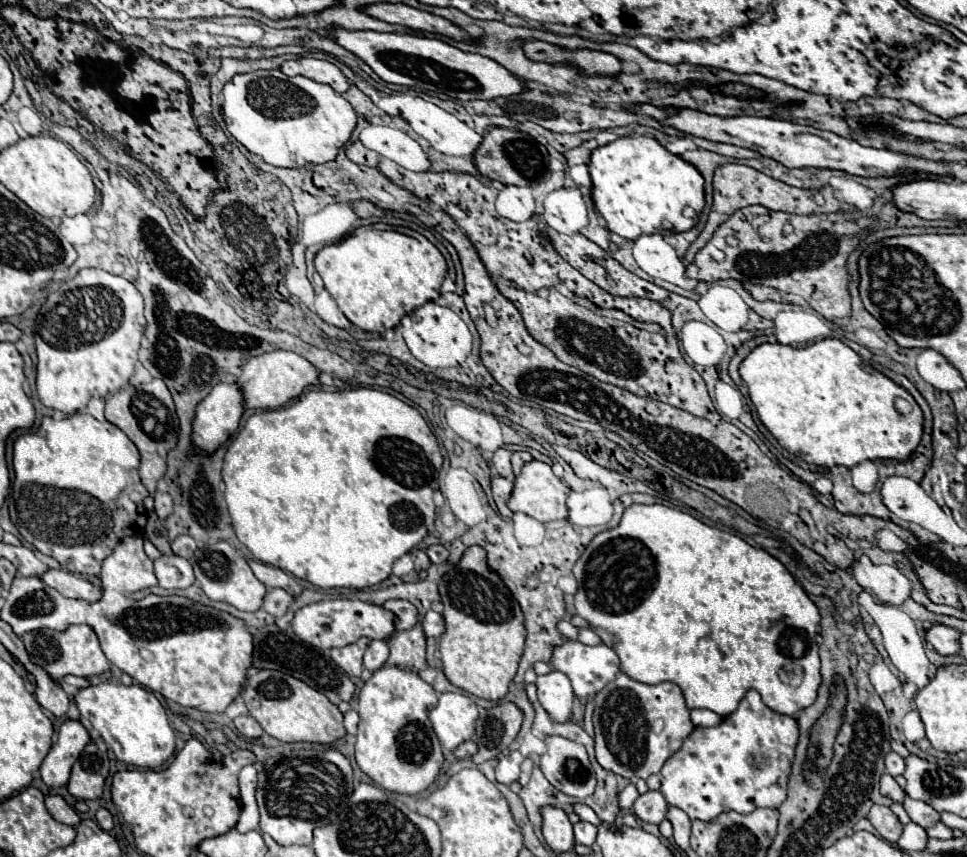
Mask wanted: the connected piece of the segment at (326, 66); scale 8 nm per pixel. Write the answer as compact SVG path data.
M311 57L289 59L281 65L281 71L285 75L303 75L303 77L309 77L313 81L327 83L337 93L345 93L351 87L347 77L341 73L341 69L337 65L333 65L329 61L321 61L321 59L311 59Z

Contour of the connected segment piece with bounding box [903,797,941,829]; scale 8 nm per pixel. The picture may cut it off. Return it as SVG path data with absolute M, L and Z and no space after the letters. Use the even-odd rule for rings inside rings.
M907 797L907 799L903 801L903 807L905 807L905 811L909 813L911 821L917 823L917 825L921 825L921 827L925 827L925 829L927 829L927 827L933 827L935 823L941 821L941 813L939 813L937 809L933 809L929 803L915 801L915 799Z

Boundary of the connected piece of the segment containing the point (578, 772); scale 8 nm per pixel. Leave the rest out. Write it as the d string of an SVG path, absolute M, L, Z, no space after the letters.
M559 735L545 737L545 745L547 751L539 763L545 779L565 795L589 797L597 781L585 747Z

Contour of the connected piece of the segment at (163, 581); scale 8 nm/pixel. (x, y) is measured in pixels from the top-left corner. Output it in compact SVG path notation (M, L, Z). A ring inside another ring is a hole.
M161 555L155 563L155 575L163 589L185 589L195 583L193 567L179 555Z

